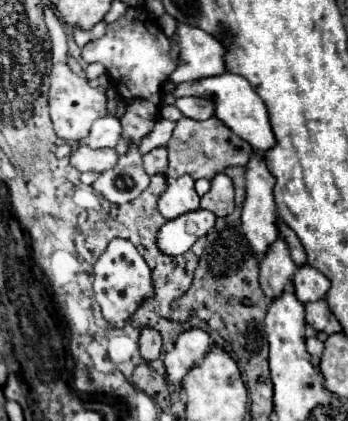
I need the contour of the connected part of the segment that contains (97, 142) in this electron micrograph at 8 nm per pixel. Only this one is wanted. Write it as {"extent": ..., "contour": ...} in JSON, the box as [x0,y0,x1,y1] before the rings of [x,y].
{"extent":[83,116,121,148],"contour":[[[103,116],[93,122],[91,132],[83,142],[91,148],[105,148],[105,146],[115,148],[119,138],[121,138],[121,122],[113,116]]]}

